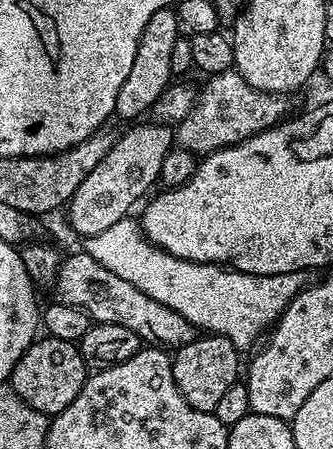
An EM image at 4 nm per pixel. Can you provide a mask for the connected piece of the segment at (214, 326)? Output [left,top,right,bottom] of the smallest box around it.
[84,216,308,351]

